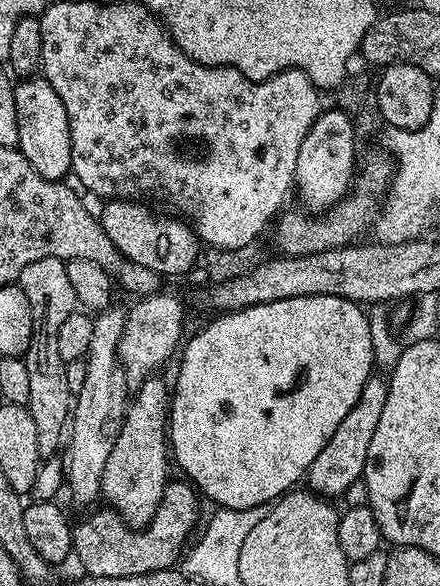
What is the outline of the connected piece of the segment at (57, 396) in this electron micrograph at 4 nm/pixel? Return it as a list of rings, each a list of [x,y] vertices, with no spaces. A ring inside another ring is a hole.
[[[44,257],[24,265],[16,286],[28,297],[32,305],[32,341],[24,356],[28,365],[28,401],[26,406],[32,413],[32,422],[36,425],[36,445],[42,457],[54,457],[59,453],[58,446],[63,446],[64,432],[72,415],[72,396],[64,381],[64,364],[56,349],[56,337],[60,325],[79,306],[76,289],[68,278],[65,259]],[[63,430],[63,431],[62,431]]]

